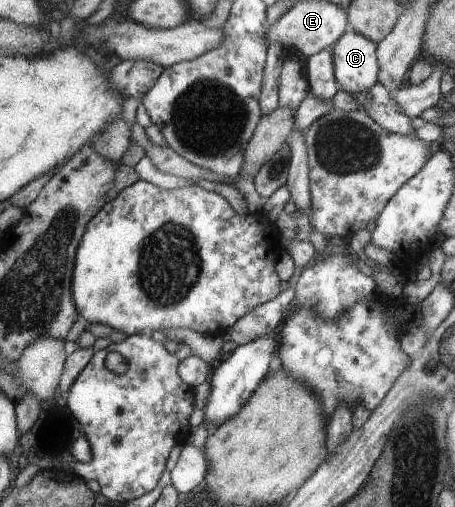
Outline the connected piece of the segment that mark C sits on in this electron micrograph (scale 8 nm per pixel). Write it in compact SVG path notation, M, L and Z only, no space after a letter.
M349 28L334 42L330 52L334 76L344 91L354 94L377 84L380 64L373 39Z

